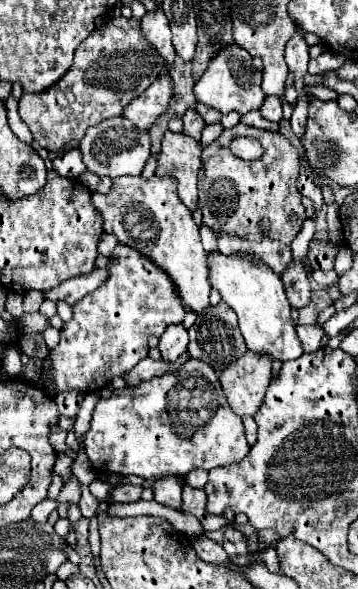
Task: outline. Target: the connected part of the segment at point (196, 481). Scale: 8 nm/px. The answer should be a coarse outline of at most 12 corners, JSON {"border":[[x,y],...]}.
{"border":[[198,470],[186,476],[188,486],[204,488],[208,472]]}

